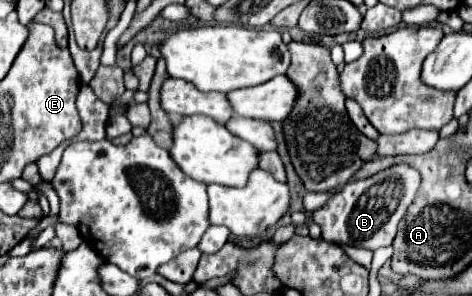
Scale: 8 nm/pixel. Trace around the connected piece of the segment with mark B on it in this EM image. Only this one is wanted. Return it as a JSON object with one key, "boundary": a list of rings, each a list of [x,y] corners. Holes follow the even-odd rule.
{"boundary":[[[398,163],[380,173],[374,173],[372,177],[360,181],[348,181],[342,187],[342,191],[332,193],[320,209],[312,211],[310,219],[320,225],[324,241],[376,251],[380,247],[392,245],[394,235],[398,231],[398,221],[414,201],[418,185],[420,185],[420,173],[410,165]],[[380,183],[382,183],[382,197],[374,193],[374,187],[378,187]]]}

